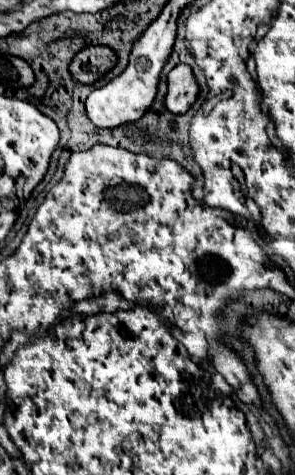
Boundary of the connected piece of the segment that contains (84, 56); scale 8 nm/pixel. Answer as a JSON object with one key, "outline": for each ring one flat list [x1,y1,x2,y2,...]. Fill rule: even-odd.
{"outline":[[87,45,85,49,81,49,75,55,75,59,69,65,69,71,71,71,71,77,77,83,91,85,103,73,113,69,115,61,117,61,117,57,109,47,105,47,105,45]]}

